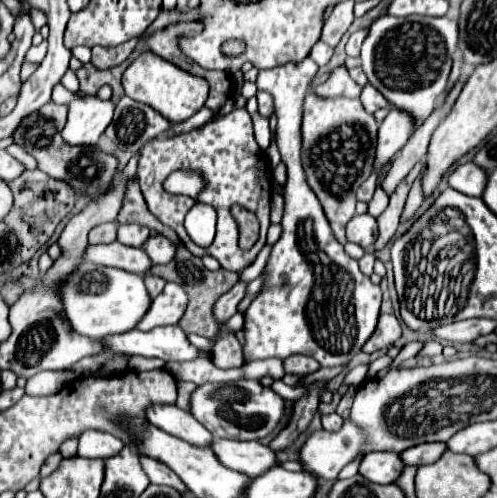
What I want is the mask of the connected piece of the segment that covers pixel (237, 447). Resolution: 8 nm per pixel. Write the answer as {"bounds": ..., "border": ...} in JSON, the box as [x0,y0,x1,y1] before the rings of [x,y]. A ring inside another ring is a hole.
{"bounds":[211,440,279,478],"border":[[[215,440],[211,450],[227,468],[239,470],[253,478],[265,474],[265,470],[271,470],[271,466],[279,466],[275,452],[261,442]]]}

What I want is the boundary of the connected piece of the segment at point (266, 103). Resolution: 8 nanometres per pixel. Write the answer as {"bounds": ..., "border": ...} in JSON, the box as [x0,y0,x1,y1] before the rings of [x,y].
{"bounds":[257,92,273,118],"border":[[[257,92],[257,100],[259,100],[259,114],[263,116],[263,118],[271,118],[273,116],[273,100],[271,100],[271,96],[267,94],[267,92]]]}

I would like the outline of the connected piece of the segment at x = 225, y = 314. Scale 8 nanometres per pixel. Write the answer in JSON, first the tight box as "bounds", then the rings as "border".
{"bounds":[213,282,247,322],"border":[[[237,282],[237,286],[233,286],[227,294],[219,296],[219,300],[213,306],[213,318],[217,322],[225,322],[227,318],[231,318],[235,314],[235,304],[245,296],[245,288],[247,288],[247,284]]]}

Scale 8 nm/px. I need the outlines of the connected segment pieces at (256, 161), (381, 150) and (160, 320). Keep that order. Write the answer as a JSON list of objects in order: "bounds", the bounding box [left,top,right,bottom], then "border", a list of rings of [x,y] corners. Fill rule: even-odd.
[{"bounds":[139,108,273,272],"border":[[[237,108],[231,114],[227,114],[225,118],[209,122],[199,130],[191,130],[187,134],[179,134],[173,138],[155,138],[155,140],[147,142],[143,146],[143,150],[139,150],[139,154],[141,154],[139,184],[141,184],[141,192],[145,196],[145,202],[151,210],[151,214],[159,222],[163,222],[171,230],[175,230],[191,254],[195,254],[195,256],[211,254],[219,260],[221,268],[231,270],[231,272],[241,272],[257,258],[257,254],[265,246],[265,236],[267,236],[267,228],[269,228],[269,210],[271,210],[271,196],[273,196],[271,178],[273,176],[271,176],[271,166],[267,162],[265,152],[255,142],[253,122],[245,108]],[[175,170],[199,170],[203,174],[205,186],[203,186],[201,194],[197,196],[197,200],[211,204],[217,210],[217,234],[215,234],[215,240],[211,242],[211,246],[207,246],[207,248],[197,246],[189,238],[189,234],[185,232],[185,226],[183,226],[183,218],[195,200],[187,198],[183,194],[167,194],[163,190],[163,178],[167,178],[167,174],[171,174]],[[233,204],[247,208],[259,220],[261,234],[259,234],[259,240],[255,242],[255,246],[249,250],[241,250],[237,244],[239,232],[237,232],[237,224],[229,212]]]},{"bounds":[375,108,415,168],"border":[[[391,108],[387,118],[379,126],[375,168],[387,162],[391,156],[395,156],[411,138],[413,130],[415,130],[415,122],[411,122],[411,114],[403,114],[403,110]]]},{"bounds":[137,282,187,332],"border":[[[167,282],[163,292],[157,298],[153,298],[151,308],[147,310],[137,328],[147,332],[167,324],[173,326],[179,322],[185,308],[187,308],[187,292],[181,286],[175,286],[175,282]]]}]

